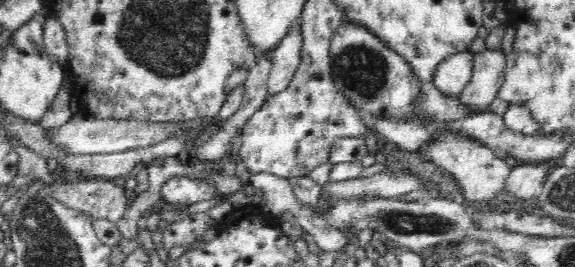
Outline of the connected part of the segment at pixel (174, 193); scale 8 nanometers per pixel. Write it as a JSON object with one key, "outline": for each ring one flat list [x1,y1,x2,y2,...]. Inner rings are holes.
{"outline":[[175,175,163,184,162,201,169,204,182,204,188,207,199,202,211,200,217,194,217,188,210,182,190,180,186,175]]}

